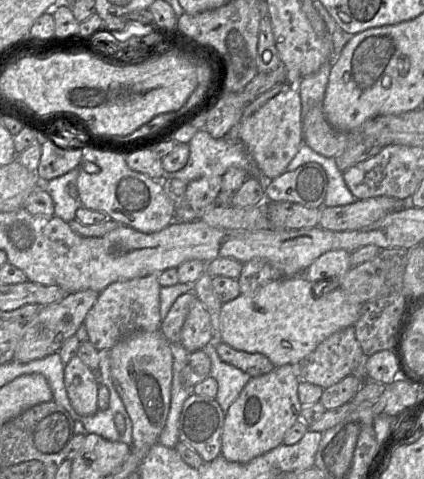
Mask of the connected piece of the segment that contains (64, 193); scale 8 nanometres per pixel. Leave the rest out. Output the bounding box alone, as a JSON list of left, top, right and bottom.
[41,168,82,222]

